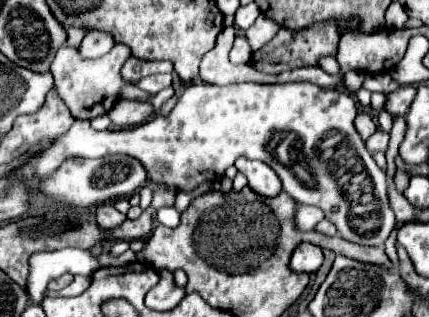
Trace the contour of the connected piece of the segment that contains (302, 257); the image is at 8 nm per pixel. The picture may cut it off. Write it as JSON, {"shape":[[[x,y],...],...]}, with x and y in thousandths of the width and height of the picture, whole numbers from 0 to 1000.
{"shape":[[[697,767],[678,804],[674,842],[697,861],[734,861],[753,830],[748,779],[730,767]]]}

